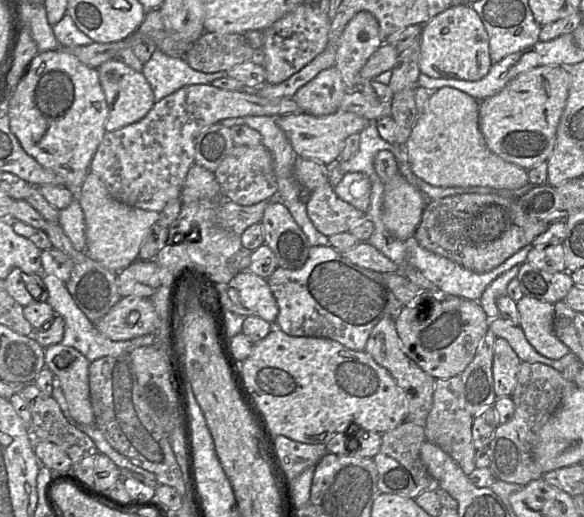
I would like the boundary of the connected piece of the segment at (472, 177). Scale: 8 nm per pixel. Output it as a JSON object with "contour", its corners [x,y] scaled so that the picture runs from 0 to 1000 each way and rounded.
{"contour":[[[774,168],[740,176],[728,215],[716,222],[693,279],[704,331],[719,346],[750,362],[839,362],[849,368],[889,368],[904,354],[904,329],[865,311],[832,280],[820,250],[822,195]]]}

